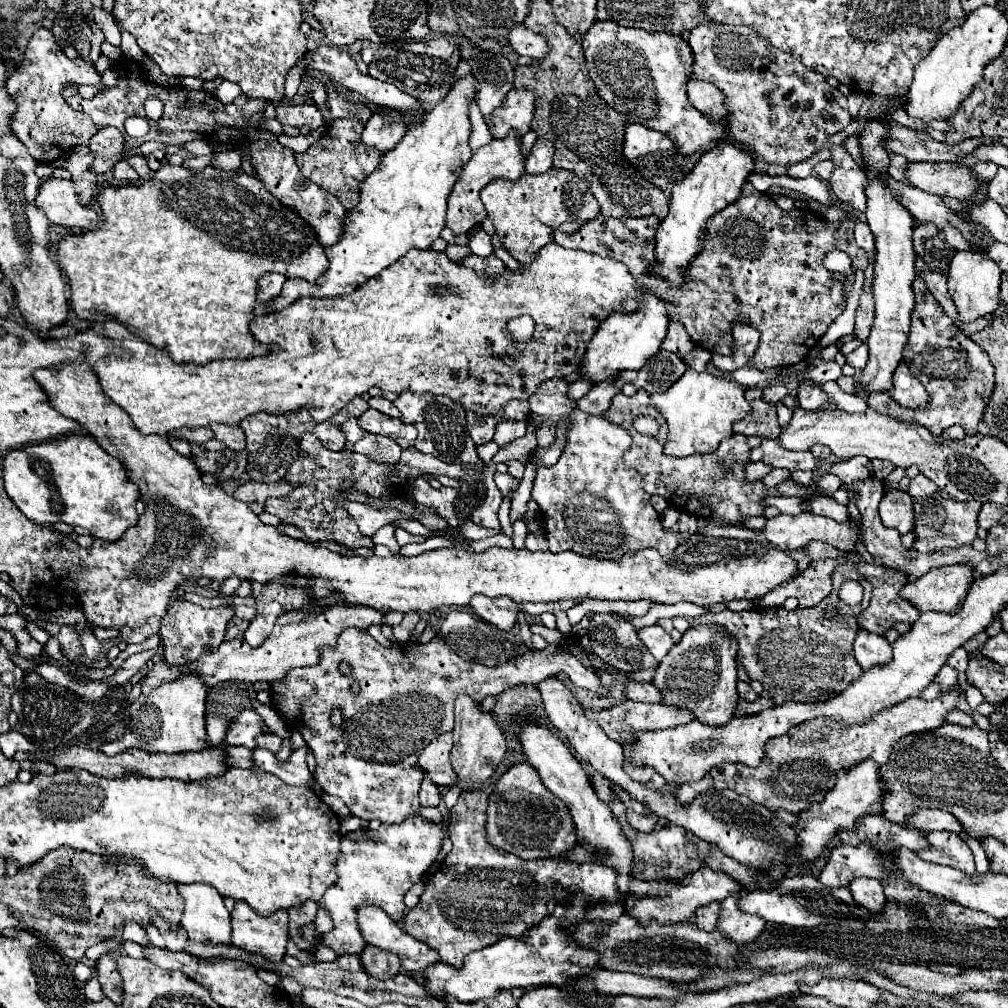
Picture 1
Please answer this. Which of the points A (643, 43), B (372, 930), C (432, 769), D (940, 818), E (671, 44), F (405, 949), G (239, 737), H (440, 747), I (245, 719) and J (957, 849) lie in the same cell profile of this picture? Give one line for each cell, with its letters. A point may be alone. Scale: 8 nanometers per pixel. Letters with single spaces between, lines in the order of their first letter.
A E
B F
C H
D
G I
J

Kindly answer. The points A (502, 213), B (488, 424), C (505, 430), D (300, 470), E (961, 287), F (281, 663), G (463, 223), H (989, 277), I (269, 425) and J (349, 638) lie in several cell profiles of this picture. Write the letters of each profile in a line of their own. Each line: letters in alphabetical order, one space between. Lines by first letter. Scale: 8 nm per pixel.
A
B
C
D
E H
F
G
I
J

